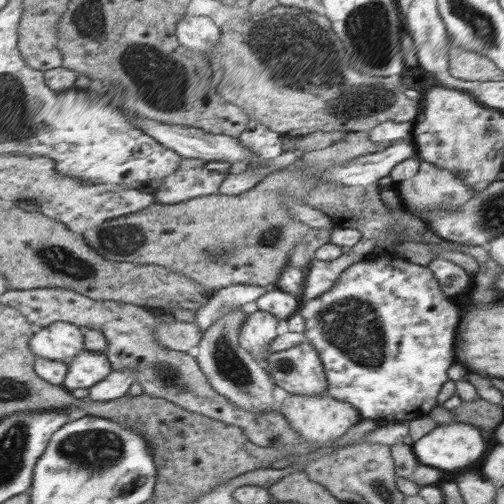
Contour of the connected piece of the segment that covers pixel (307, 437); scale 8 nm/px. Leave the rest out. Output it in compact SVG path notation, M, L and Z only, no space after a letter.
M328 392L317 397L291 394L286 398L279 410L286 416L289 426L293 430L297 430L297 434L303 438L303 441L321 447L327 447L333 440L347 434L347 428L357 424L357 420L359 420L357 409L332 398Z

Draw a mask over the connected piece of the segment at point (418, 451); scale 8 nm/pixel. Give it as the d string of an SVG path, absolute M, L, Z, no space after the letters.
M456 421L437 425L433 430L426 433L425 436L415 440L411 450L413 450L419 465L439 468L439 470L445 470L445 472L461 472L461 470L469 468L471 464L475 464L483 456L485 442L483 442L479 430L469 426L469 423Z

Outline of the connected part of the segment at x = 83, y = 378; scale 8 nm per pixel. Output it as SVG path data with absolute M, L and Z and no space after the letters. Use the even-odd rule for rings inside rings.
M86 349L69 363L69 372L63 386L69 391L77 388L90 389L105 380L113 370L113 364L106 353Z

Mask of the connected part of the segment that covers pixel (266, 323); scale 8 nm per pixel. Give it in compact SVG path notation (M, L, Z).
M255 306L249 311L247 323L242 329L239 340L245 350L251 352L261 364L266 364L266 359L272 353L269 351L273 340L279 337L279 320L267 310Z

